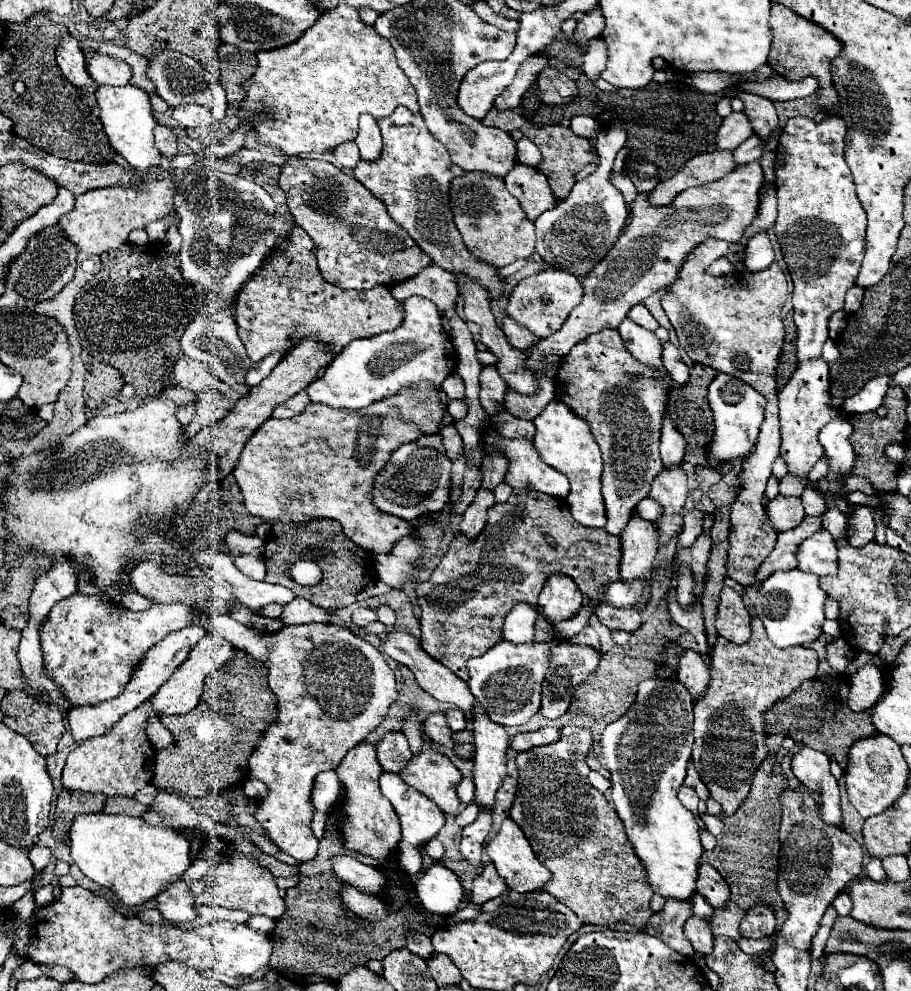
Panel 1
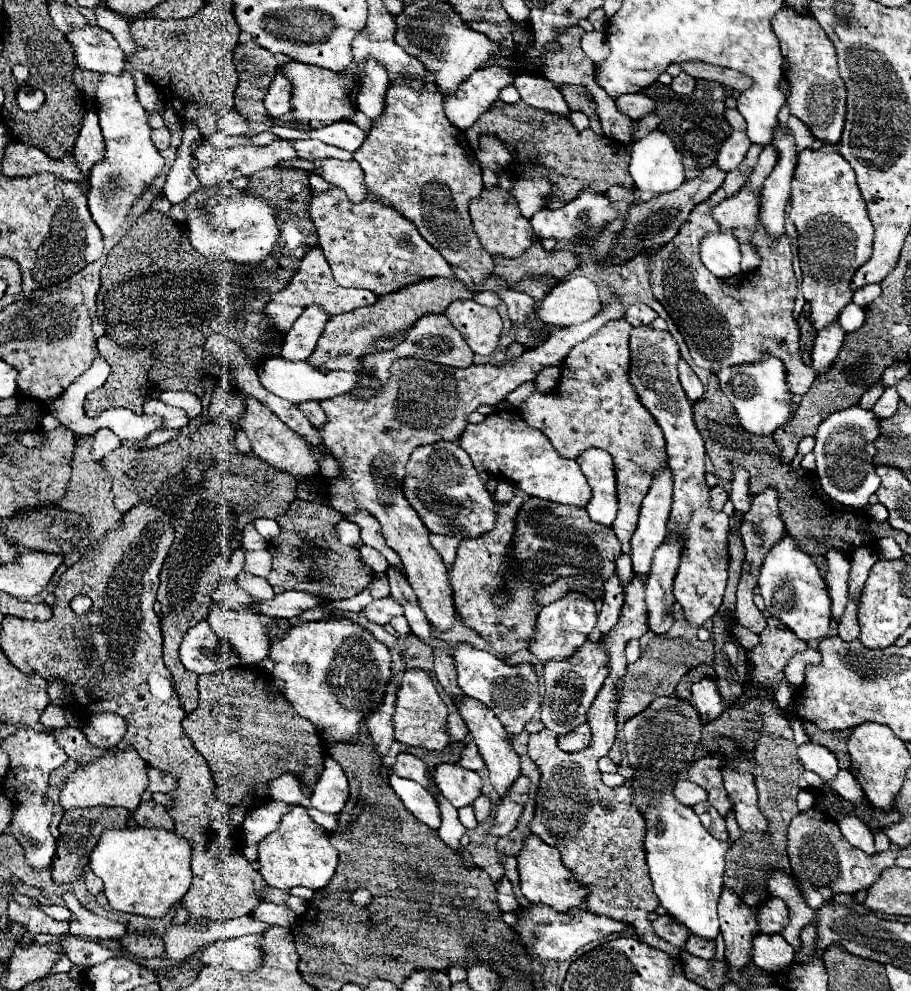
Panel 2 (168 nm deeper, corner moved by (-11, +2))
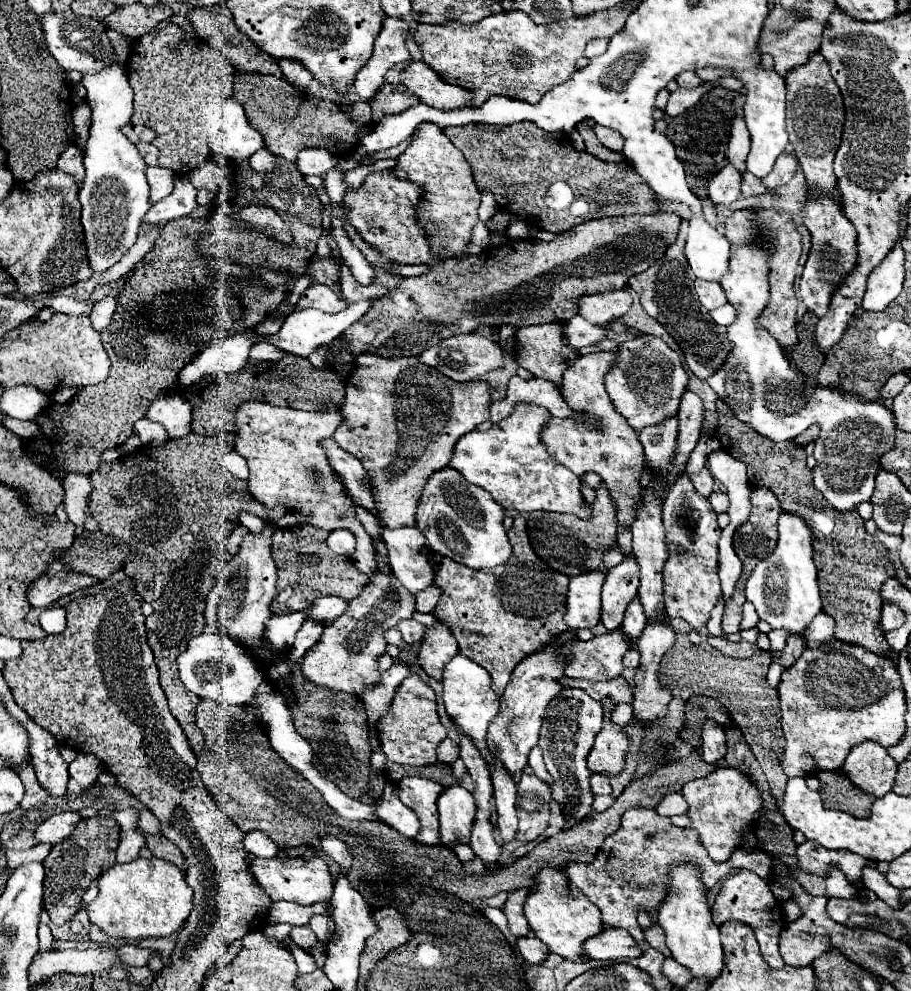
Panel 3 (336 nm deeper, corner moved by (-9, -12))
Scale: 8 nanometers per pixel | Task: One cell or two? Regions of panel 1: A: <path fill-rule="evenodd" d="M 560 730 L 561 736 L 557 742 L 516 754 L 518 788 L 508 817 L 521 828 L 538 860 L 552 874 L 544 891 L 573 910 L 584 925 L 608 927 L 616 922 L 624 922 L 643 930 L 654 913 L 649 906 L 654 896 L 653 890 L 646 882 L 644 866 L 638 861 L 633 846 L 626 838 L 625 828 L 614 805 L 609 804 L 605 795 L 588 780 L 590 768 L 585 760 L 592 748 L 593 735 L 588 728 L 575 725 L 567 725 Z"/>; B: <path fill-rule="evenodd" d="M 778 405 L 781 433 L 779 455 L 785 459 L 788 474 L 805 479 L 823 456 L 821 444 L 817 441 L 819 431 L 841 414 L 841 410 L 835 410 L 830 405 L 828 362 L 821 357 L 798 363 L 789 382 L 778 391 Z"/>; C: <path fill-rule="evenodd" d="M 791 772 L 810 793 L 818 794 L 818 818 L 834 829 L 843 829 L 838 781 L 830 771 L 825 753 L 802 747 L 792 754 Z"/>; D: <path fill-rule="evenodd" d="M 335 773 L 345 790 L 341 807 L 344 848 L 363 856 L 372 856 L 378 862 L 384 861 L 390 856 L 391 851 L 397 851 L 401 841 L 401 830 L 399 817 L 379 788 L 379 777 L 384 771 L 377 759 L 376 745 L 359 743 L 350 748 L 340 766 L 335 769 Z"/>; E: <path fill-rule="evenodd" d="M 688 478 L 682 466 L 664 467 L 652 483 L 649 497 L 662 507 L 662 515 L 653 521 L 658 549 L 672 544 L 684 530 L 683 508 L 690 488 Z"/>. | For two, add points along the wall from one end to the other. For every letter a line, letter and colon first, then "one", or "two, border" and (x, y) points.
A: one
B: one
C: one
D: one
E: one

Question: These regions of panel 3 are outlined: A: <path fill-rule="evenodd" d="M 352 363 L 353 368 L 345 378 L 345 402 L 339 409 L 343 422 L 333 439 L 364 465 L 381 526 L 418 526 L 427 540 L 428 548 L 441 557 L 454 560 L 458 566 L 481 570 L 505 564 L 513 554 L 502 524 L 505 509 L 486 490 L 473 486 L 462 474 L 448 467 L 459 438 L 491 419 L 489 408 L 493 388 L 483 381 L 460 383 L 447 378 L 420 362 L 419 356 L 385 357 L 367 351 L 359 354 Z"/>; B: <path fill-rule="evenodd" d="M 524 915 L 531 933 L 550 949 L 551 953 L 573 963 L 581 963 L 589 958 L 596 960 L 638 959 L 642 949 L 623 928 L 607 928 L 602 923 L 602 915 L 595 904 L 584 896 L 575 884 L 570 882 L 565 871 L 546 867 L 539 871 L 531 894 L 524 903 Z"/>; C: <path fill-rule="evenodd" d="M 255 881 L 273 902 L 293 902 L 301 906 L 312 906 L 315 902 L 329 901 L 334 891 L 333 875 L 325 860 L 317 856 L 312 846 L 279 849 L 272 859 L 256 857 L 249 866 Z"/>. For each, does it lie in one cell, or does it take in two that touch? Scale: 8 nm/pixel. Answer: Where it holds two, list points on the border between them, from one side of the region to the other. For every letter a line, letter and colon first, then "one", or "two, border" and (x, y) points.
A: two, border (447, 467), (438, 469), (423, 485), (414, 514), (415, 524)
B: two, border (605, 929), (600, 933), (594, 934), (582, 946), (588, 958)
C: one

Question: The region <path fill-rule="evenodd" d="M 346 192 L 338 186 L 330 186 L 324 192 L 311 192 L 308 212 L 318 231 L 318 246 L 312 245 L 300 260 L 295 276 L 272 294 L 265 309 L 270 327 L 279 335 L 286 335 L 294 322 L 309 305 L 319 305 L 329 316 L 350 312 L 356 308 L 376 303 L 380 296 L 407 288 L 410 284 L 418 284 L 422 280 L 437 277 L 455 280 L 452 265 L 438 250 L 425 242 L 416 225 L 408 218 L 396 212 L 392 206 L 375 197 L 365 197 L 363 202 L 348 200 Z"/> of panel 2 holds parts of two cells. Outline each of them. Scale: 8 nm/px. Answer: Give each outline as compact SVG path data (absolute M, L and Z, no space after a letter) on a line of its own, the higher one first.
M330 186L324 192L311 192L308 208L318 231L318 244L338 285L368 290L380 297L426 279L456 279L452 265L425 242L411 220L373 196L359 203L348 199L342 188Z
M312 245L303 258L300 260L298 271L295 276L280 289L280 291L272 294L270 301L265 309L266 317L270 327L279 335L286 335L289 329L292 329L294 322L298 320L301 313L309 305L319 305L329 316L350 312L356 308L370 306L376 303L379 296L374 292L364 289L344 288L338 285L332 277L330 265L324 257L324 252L320 245Z

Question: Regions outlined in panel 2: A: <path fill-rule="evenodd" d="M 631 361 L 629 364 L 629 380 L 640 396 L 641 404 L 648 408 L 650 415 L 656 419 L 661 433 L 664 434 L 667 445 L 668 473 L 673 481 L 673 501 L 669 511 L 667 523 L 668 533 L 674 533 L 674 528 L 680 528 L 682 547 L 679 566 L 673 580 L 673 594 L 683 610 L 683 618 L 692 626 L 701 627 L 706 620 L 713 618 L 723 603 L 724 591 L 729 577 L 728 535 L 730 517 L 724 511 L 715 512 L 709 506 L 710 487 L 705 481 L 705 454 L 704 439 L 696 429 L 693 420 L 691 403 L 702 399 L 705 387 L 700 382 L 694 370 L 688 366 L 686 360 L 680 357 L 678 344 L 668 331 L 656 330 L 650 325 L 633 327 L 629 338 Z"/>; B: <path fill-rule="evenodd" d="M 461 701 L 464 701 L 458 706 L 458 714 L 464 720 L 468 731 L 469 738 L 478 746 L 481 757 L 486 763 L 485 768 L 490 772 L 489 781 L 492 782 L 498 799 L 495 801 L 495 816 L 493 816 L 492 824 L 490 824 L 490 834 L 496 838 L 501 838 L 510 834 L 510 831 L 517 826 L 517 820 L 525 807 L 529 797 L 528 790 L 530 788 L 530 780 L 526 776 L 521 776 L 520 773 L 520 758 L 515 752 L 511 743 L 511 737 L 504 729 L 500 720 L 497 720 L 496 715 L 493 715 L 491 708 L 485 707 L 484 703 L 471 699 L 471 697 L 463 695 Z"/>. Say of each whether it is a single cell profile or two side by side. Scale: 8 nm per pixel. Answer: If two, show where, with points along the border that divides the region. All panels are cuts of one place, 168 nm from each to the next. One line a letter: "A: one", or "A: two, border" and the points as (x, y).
A: two, border (680, 357), (676, 362), (679, 384), (690, 403)
B: two, border (520, 774), (506, 793), (498, 798)

